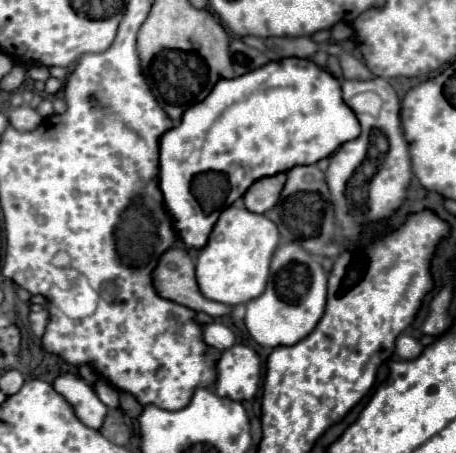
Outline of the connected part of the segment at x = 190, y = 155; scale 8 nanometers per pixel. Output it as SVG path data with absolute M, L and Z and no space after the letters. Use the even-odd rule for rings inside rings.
M284 58L244 76L220 80L200 104L194 104L184 112L178 126L170 128L160 138L158 186L178 240L194 250L204 248L220 212L242 198L256 180L288 172L300 164L316 164L358 134L360 124L342 100L340 82L326 70L318 68L312 60Z

